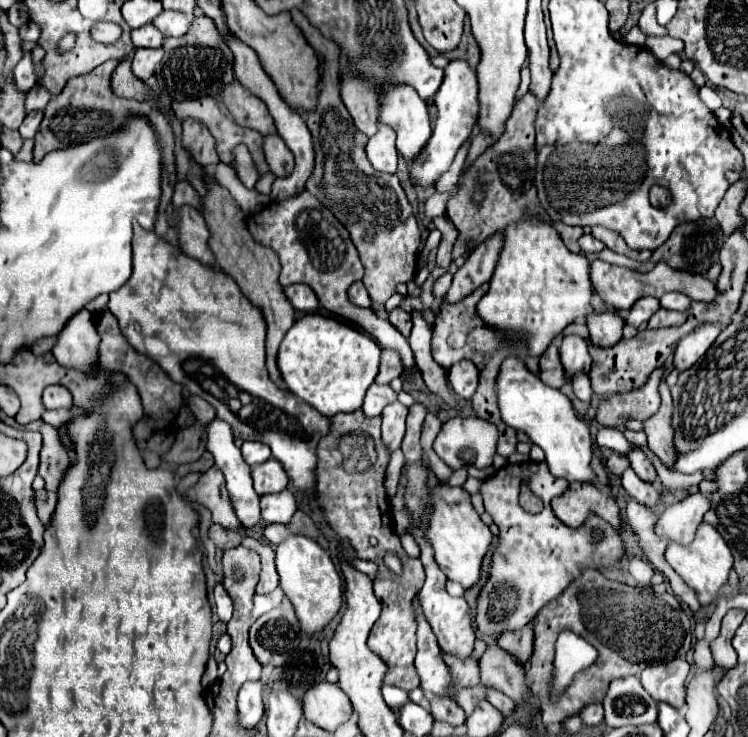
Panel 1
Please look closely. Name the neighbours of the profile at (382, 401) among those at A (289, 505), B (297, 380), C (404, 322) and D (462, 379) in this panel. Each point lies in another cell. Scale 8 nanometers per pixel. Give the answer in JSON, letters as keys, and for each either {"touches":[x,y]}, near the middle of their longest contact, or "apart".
{"A":"apart","B":{"touches":[365,394]},"C":"apart","D":"apart"}

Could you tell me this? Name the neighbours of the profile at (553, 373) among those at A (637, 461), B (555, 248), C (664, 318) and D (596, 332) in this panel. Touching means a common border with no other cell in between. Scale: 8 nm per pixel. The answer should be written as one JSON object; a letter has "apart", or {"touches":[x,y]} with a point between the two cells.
{"A":"apart","B":{"touches":[547,348]},"C":"apart","D":"apart"}

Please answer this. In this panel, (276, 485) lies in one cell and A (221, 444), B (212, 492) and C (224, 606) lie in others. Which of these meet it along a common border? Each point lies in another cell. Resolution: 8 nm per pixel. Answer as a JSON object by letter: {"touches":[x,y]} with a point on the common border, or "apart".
{"A":{"touches":[253,483]},"B":"apart","C":"apart"}

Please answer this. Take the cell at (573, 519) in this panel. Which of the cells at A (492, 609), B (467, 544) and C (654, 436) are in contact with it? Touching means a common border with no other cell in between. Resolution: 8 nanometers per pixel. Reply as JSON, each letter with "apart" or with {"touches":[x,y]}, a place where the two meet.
{"A":{"touches":[586,519]},"B":"apart","C":"apart"}

